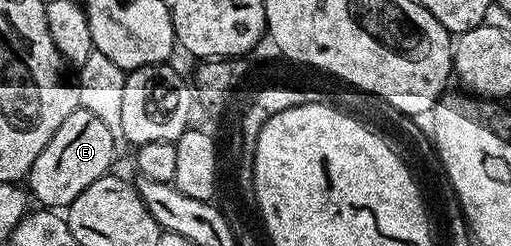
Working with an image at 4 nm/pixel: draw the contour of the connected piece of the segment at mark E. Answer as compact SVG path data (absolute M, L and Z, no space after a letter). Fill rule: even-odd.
M82 109L69 113L61 129L53 133L49 145L41 149L37 161L33 161L31 172L25 183L36 204L47 209L66 209L71 206L93 181L103 178L112 170L111 162L115 159L117 140L108 127L94 113ZM31 186L31 187L30 187ZM35 194L35 195L34 195ZM60 207L60 208L59 208Z

